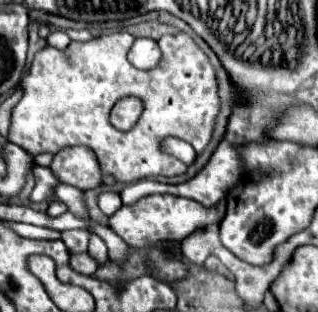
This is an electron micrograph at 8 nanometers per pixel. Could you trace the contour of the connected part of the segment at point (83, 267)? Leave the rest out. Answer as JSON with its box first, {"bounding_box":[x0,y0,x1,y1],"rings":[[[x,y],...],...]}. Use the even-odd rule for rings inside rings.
{"bounding_box":[70,252,98,276],"rings":[[[82,252],[82,254],[74,254],[74,256],[70,258],[70,266],[72,266],[76,272],[80,272],[80,274],[90,276],[90,274],[96,272],[98,262],[96,262],[88,252]]]}

